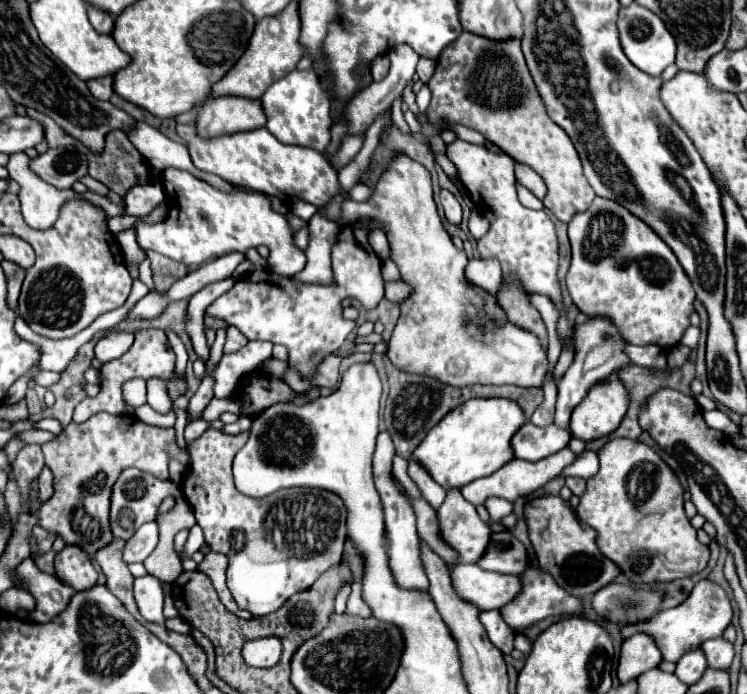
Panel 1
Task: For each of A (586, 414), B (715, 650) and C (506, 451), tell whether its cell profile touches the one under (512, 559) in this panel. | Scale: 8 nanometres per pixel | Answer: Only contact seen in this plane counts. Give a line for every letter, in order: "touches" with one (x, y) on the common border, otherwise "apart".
A: apart
B: apart
C: apart

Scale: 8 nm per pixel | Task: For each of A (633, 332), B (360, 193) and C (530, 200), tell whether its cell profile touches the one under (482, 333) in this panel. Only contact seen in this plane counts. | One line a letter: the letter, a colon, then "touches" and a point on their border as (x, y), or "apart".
A: apart
B: touches (362, 201)
C: apart

